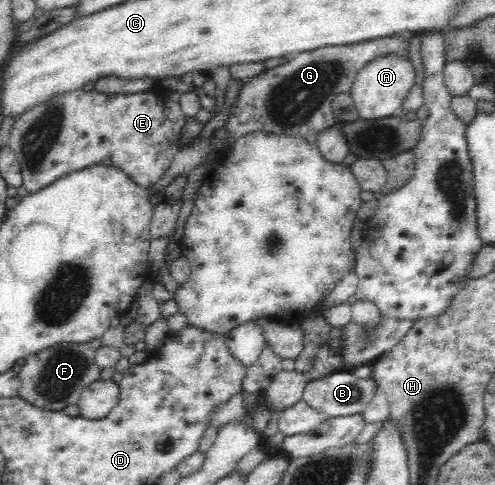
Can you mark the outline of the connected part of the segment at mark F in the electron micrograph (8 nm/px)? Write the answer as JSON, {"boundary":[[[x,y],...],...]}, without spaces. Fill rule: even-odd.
{"boundary":[[[62,341],[60,344],[46,347],[37,353],[24,357],[24,364],[16,372],[21,382],[19,396],[34,406],[55,411],[62,411],[71,404],[77,404],[82,391],[99,378],[101,370],[96,366],[94,357],[95,350],[92,350],[88,343],[70,341]]]}

